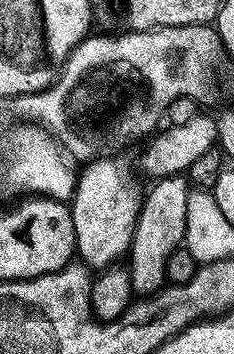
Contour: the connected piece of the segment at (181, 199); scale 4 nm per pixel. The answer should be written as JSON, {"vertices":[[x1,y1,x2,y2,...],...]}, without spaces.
{"vertices":[[184,176,162,177,153,190,144,194,141,214,137,216,137,226,133,232,133,242,127,254,127,268,131,275,133,292,148,295,157,292,166,284,165,264,172,253,182,248,185,240,187,217,191,214,188,197,191,185]]}

